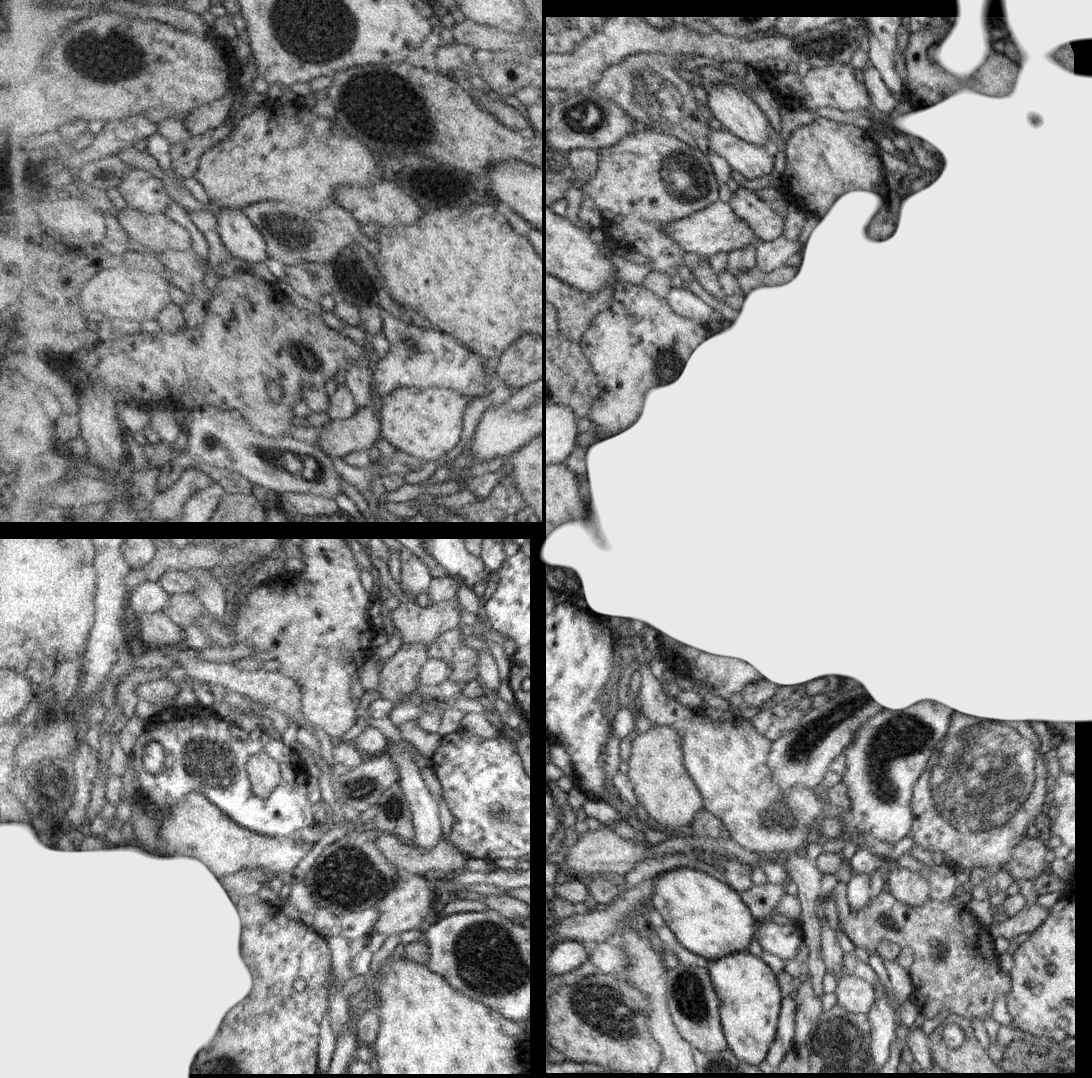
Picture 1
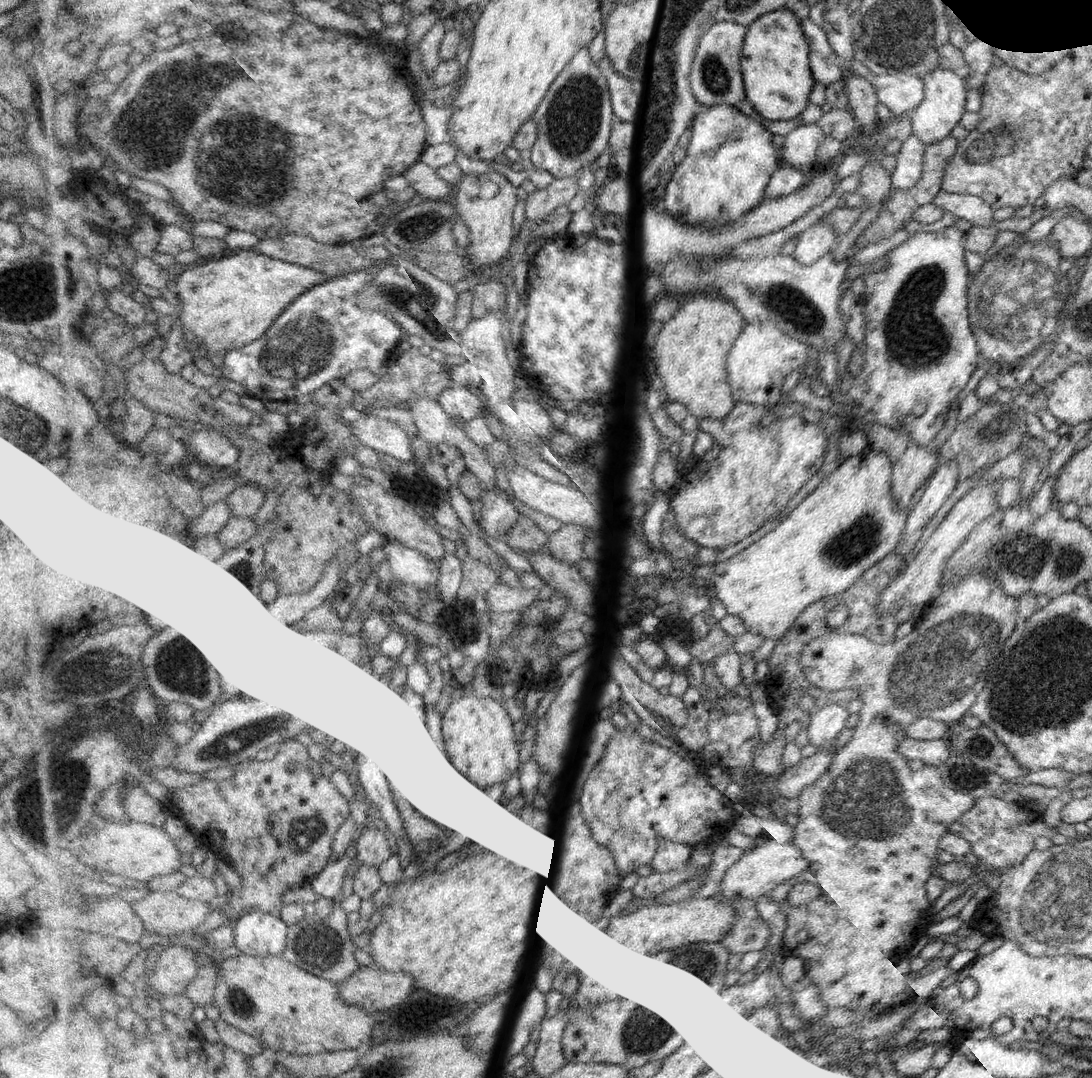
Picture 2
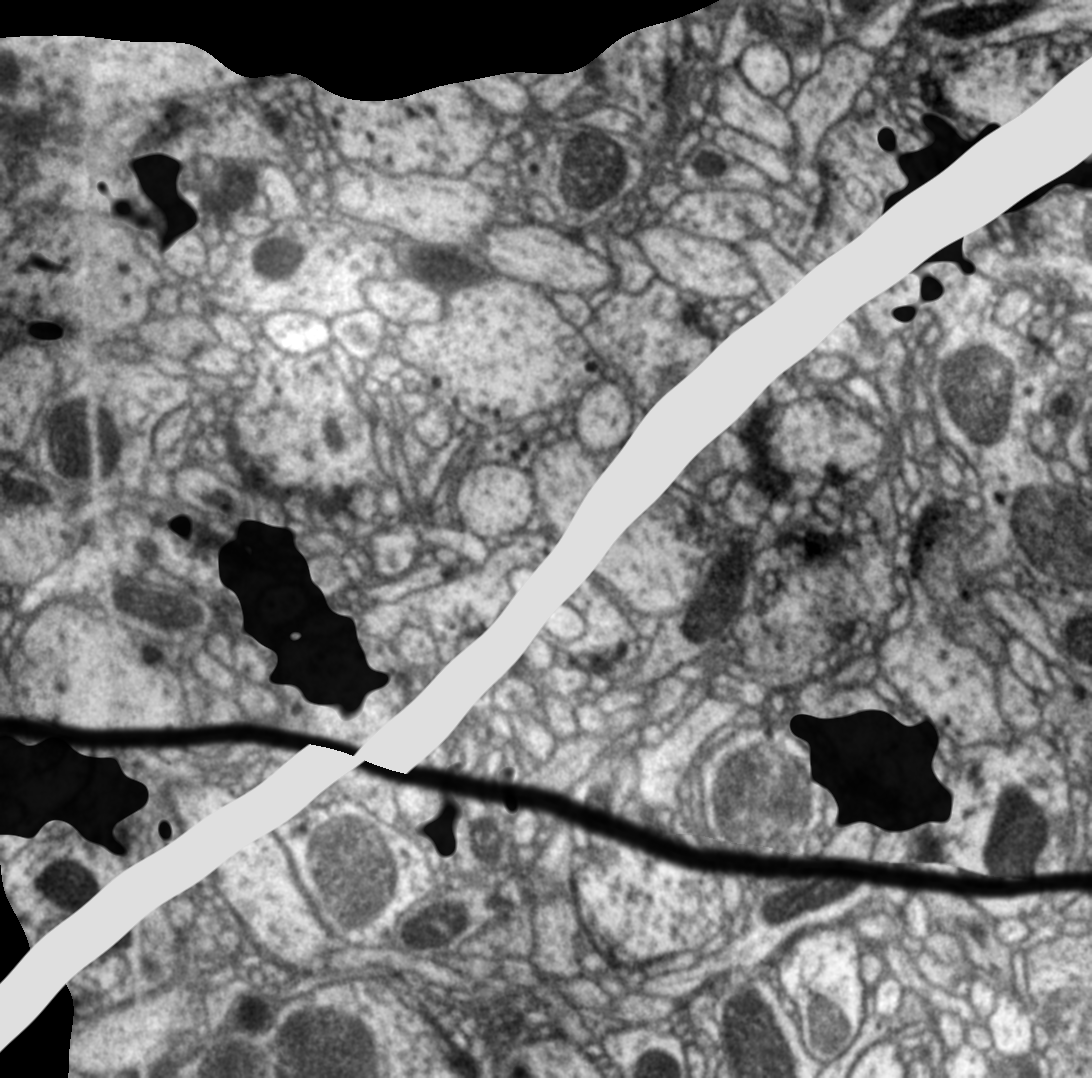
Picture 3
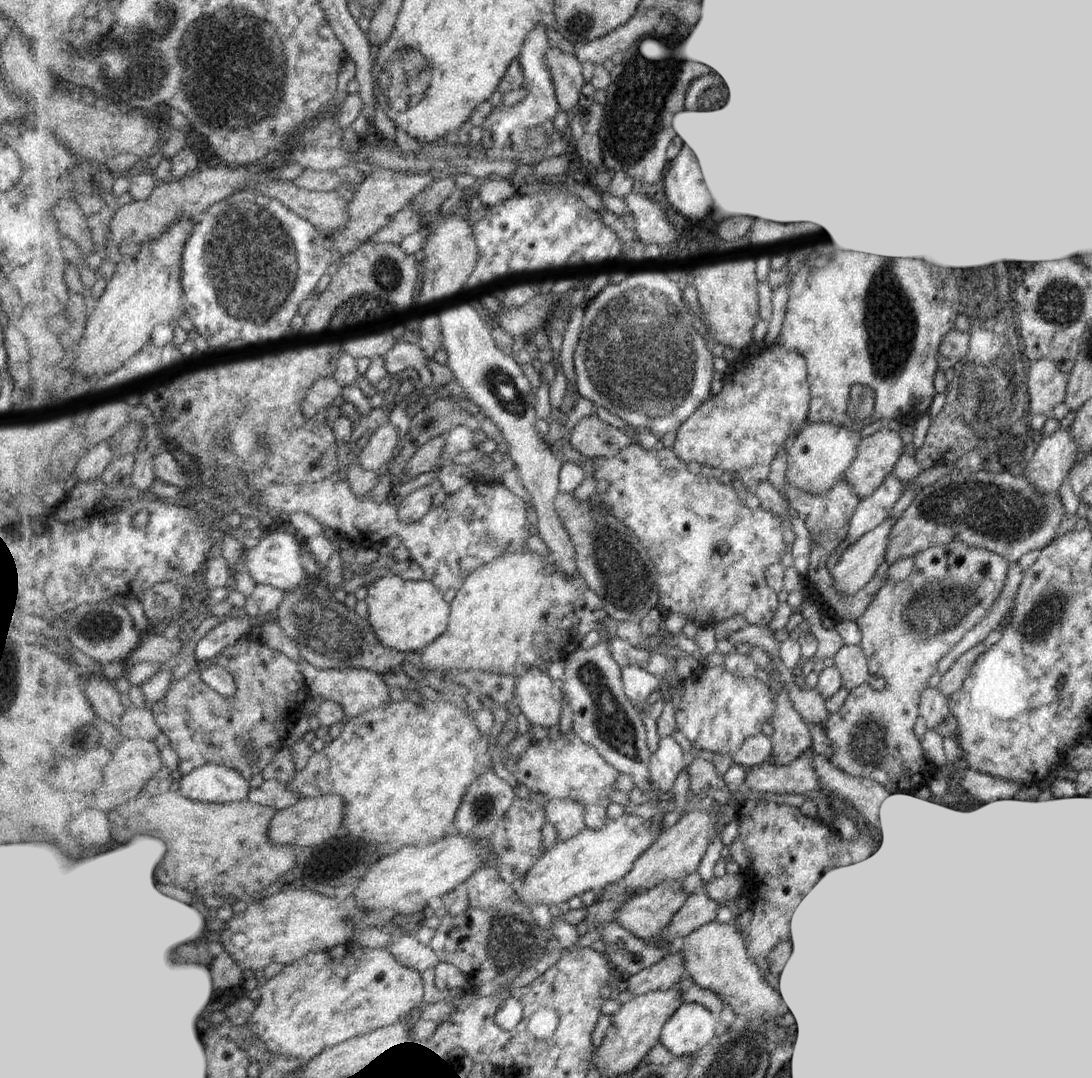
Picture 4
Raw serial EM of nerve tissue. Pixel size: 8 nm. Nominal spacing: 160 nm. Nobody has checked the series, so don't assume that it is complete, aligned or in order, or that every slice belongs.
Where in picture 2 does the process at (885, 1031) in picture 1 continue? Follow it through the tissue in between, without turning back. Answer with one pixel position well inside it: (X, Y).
(940, 111)

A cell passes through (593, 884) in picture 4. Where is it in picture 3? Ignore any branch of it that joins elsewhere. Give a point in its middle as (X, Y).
(714, 270)

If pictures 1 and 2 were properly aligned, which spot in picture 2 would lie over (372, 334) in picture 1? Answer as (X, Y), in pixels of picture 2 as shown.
(385, 863)

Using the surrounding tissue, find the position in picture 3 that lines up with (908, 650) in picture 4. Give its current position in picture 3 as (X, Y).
(1028, 485)

